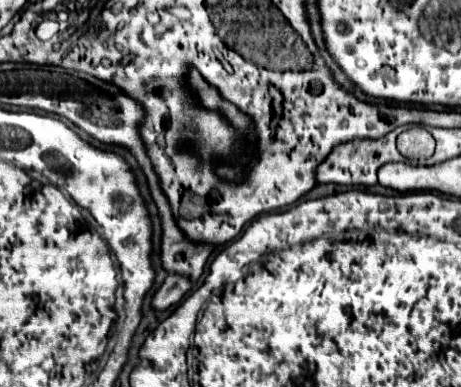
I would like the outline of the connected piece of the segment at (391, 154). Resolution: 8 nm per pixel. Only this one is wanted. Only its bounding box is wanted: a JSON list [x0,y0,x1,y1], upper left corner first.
[318,128,402,186]

